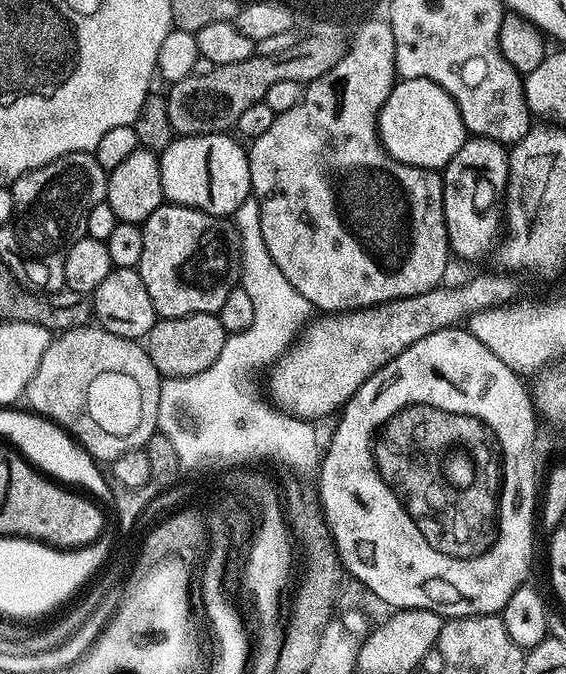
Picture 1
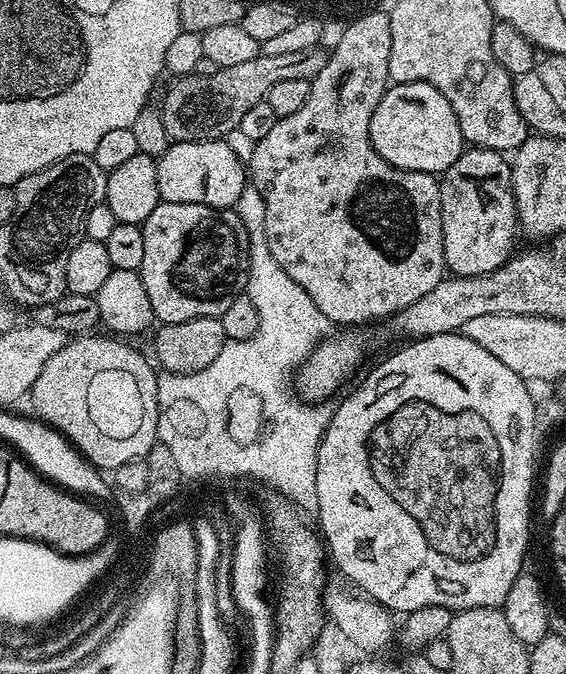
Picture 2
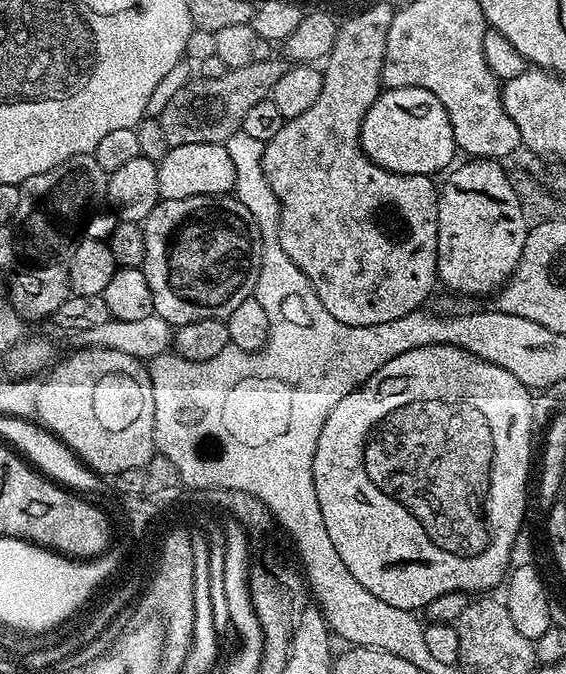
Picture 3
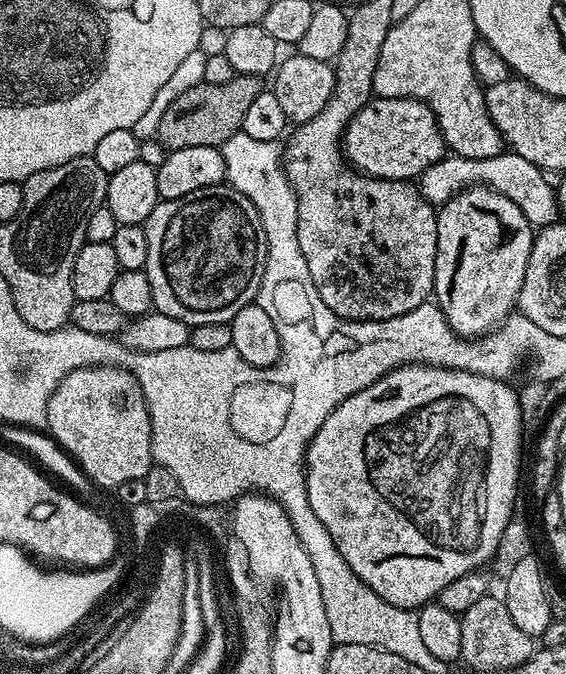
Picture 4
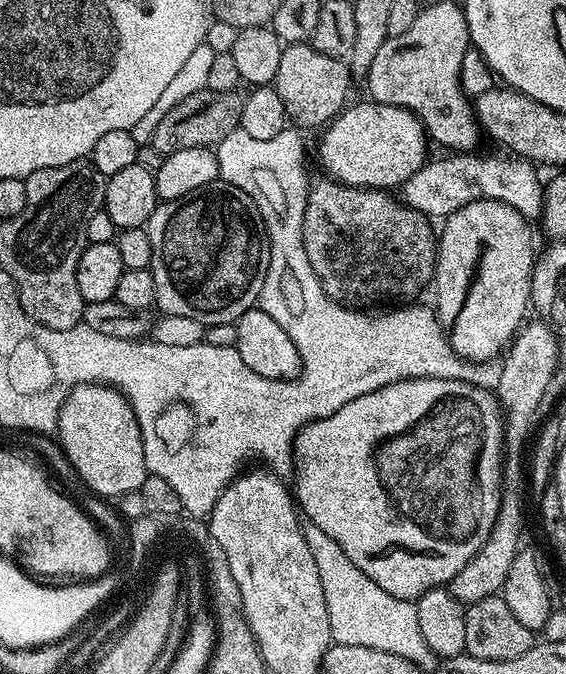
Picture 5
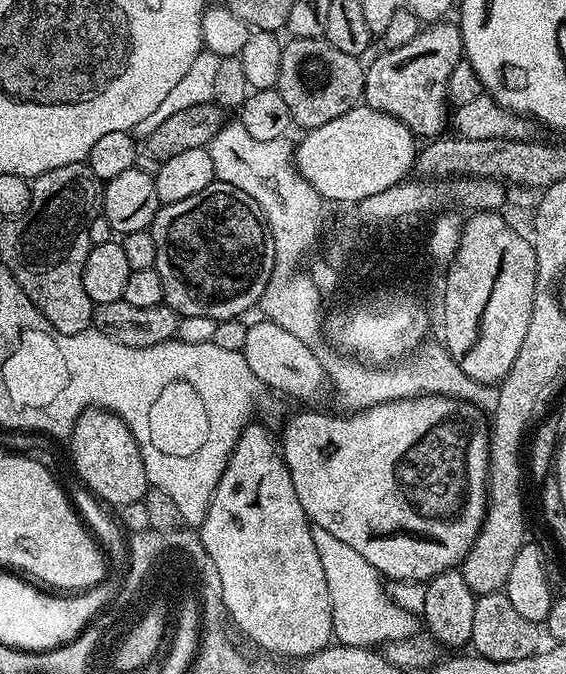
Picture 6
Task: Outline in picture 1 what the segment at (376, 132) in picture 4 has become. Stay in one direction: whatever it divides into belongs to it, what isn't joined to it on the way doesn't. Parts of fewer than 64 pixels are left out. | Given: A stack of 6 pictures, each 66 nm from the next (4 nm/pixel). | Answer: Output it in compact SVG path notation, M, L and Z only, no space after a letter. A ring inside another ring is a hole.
M401 79L393 84L392 92L380 111L378 127L384 149L398 158L398 162L433 170L443 170L450 158L462 150L466 139L462 114L454 98L450 98L442 86L429 80Z

